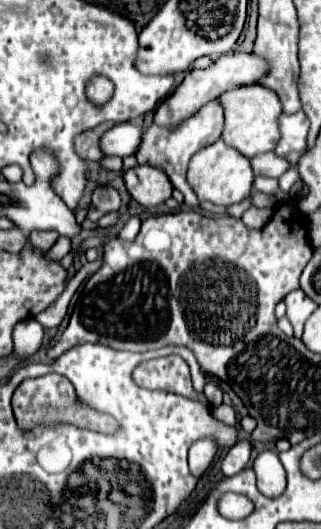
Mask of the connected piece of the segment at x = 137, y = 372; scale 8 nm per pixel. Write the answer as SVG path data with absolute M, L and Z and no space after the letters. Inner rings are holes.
M168 355L168 357L158 357L158 359L142 361L134 369L132 379L140 387L174 391L174 393L180 393L182 397L201 401L208 407L211 407L204 394L194 394L196 391L194 391L192 381L190 381L188 365L178 355Z

